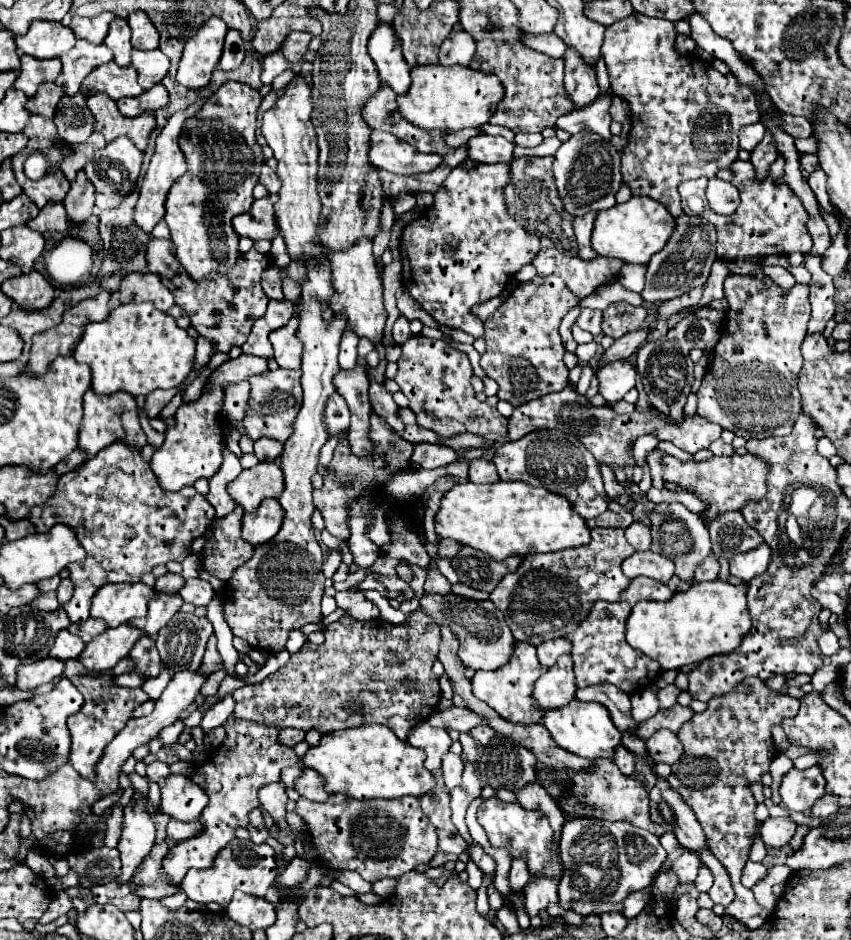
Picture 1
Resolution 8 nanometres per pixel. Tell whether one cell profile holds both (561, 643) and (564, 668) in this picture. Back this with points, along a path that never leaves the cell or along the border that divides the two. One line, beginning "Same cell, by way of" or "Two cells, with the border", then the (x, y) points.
Two cells, with the border (547, 669), (550, 669), (554, 664), (556, 664), (560, 656), (571, 653)

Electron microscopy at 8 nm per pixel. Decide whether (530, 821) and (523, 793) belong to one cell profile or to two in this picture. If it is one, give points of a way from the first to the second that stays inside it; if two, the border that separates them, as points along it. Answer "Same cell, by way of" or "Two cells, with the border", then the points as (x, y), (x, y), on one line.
Two cells, with the border (517, 801), (522, 805), (522, 808), (545, 813), (547, 819), (549, 820), (550, 826), (553, 828), (554, 831), (552, 851), (556, 855)

